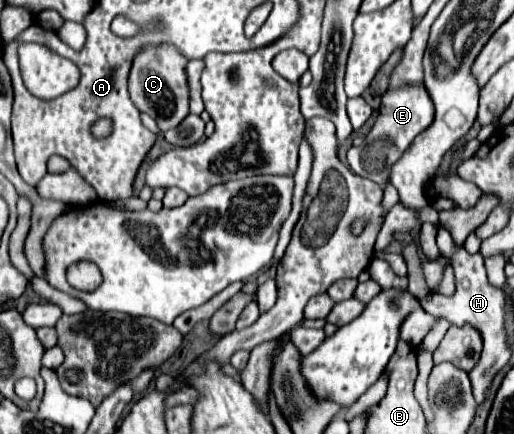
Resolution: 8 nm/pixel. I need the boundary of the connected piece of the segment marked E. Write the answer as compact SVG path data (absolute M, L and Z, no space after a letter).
M409 86L409 90L385 92L381 98L379 118L361 146L353 146L347 152L347 160L353 172L389 172L389 166L407 150L417 134L421 134L433 120L433 104L425 88Z

